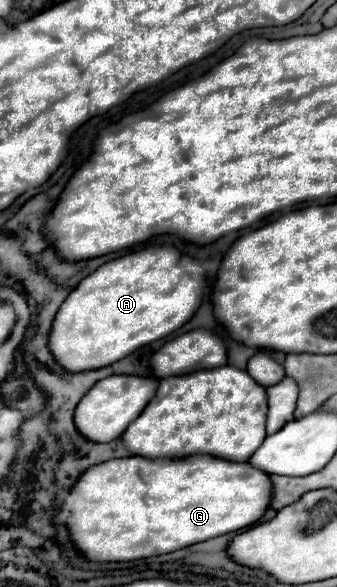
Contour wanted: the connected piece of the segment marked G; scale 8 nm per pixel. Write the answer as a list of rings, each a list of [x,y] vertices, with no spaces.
[[[128,456],[82,472],[54,522],[66,526],[70,542],[88,560],[130,562],[242,530],[262,518],[268,502],[268,474],[250,468],[248,462],[226,462],[214,456],[184,460]]]

